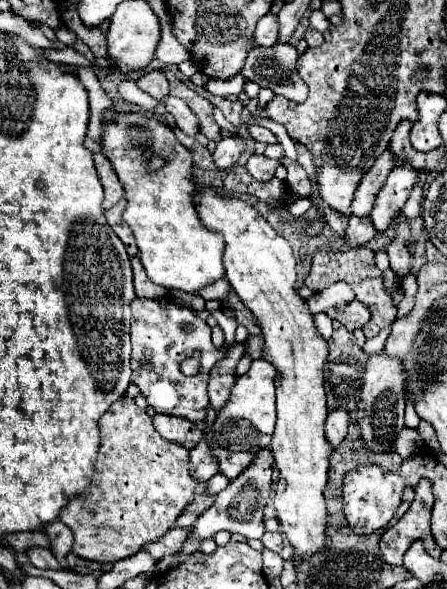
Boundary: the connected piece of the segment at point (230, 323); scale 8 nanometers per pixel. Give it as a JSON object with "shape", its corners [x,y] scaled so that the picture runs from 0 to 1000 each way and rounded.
{"shape":[[[485,528],[485,531],[477,531],[477,535],[481,535],[481,542],[485,543],[488,552],[499,560],[503,570],[501,586],[506,591],[510,591],[528,582],[526,562],[535,550],[528,540],[510,538],[497,528]]]}

